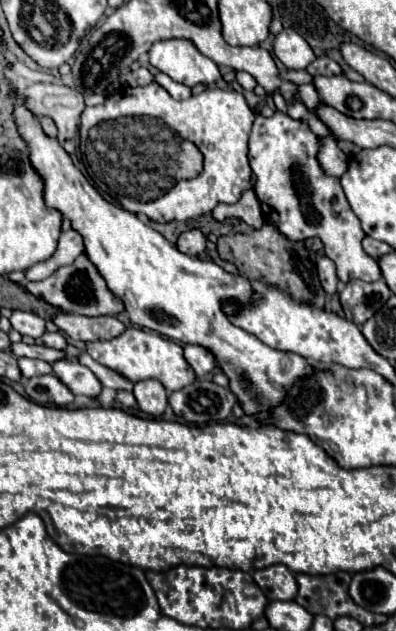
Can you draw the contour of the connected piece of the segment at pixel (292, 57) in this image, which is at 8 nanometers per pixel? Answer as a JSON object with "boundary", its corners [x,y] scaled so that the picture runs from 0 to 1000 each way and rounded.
{"boundary":[[[717,44],[692,63],[692,86],[732,111],[763,111],[798,95],[778,67],[742,48]]]}

